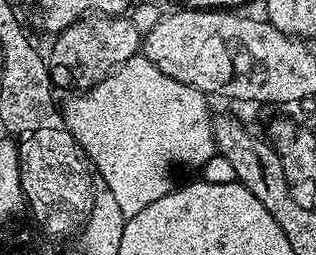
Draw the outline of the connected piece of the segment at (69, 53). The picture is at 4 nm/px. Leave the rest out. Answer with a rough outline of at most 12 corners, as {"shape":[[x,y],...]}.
{"shape":[[87,16],[53,39],[51,80],[85,92],[139,53],[126,16]]}

